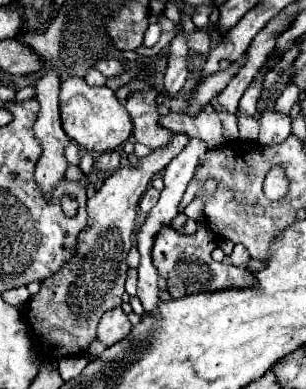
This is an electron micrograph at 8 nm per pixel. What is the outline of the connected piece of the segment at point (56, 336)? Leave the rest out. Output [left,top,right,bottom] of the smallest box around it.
[25,133,189,355]

